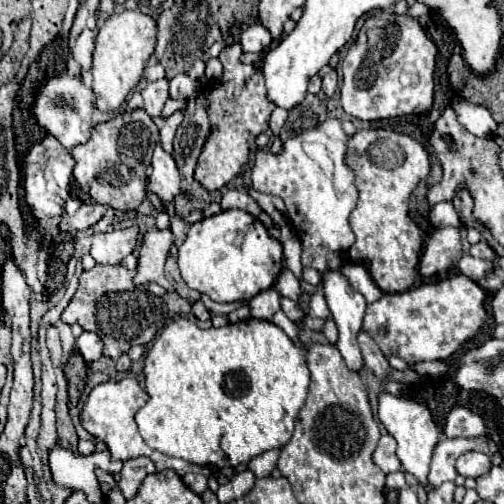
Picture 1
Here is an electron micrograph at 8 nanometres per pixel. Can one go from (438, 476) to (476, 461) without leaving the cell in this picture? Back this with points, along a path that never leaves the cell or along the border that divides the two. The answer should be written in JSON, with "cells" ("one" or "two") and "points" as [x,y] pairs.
{"cells":"two","points":[[457,475],[455,465],[460,456],[463,456],[468,452],[476,451],[483,452],[484,454],[487,454],[491,457]]}

